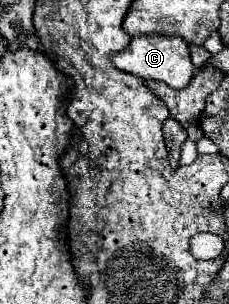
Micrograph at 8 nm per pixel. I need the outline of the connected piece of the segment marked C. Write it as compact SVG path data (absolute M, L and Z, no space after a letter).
M159 35L133 37L129 47L121 53L115 53L115 57L111 57L111 61L117 69L121 69L125 73L131 73L141 79L159 79L177 91L185 89L185 85L189 85L191 77L195 75L195 65L191 61L189 45L179 37L159 37Z

